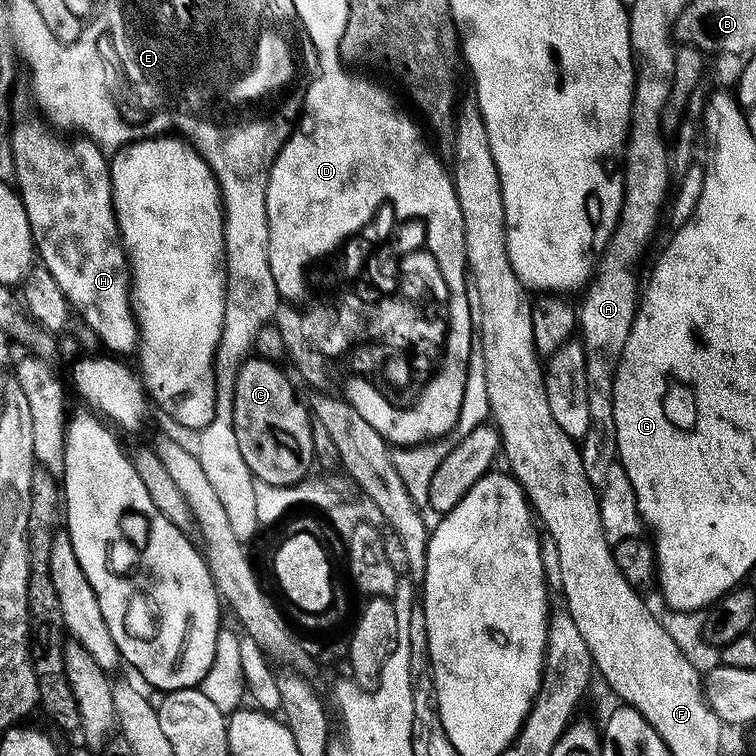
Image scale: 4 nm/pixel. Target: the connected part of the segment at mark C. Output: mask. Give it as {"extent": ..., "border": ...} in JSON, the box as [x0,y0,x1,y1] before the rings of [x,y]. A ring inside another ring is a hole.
{"extent":[234,358,314,488],"border":[[[249,358],[240,365],[240,373],[236,375],[236,393],[234,394],[234,434],[238,436],[238,450],[242,452],[242,459],[246,462],[246,466],[250,466],[253,477],[267,484],[273,484],[279,488],[286,488],[290,484],[301,483],[309,475],[308,467],[313,467],[314,459],[312,454],[310,422],[308,420],[310,417],[309,409],[306,407],[305,401],[303,404],[296,397],[296,392],[292,389],[292,384],[288,381],[287,374],[280,367],[281,365],[279,363],[259,358]]]}

